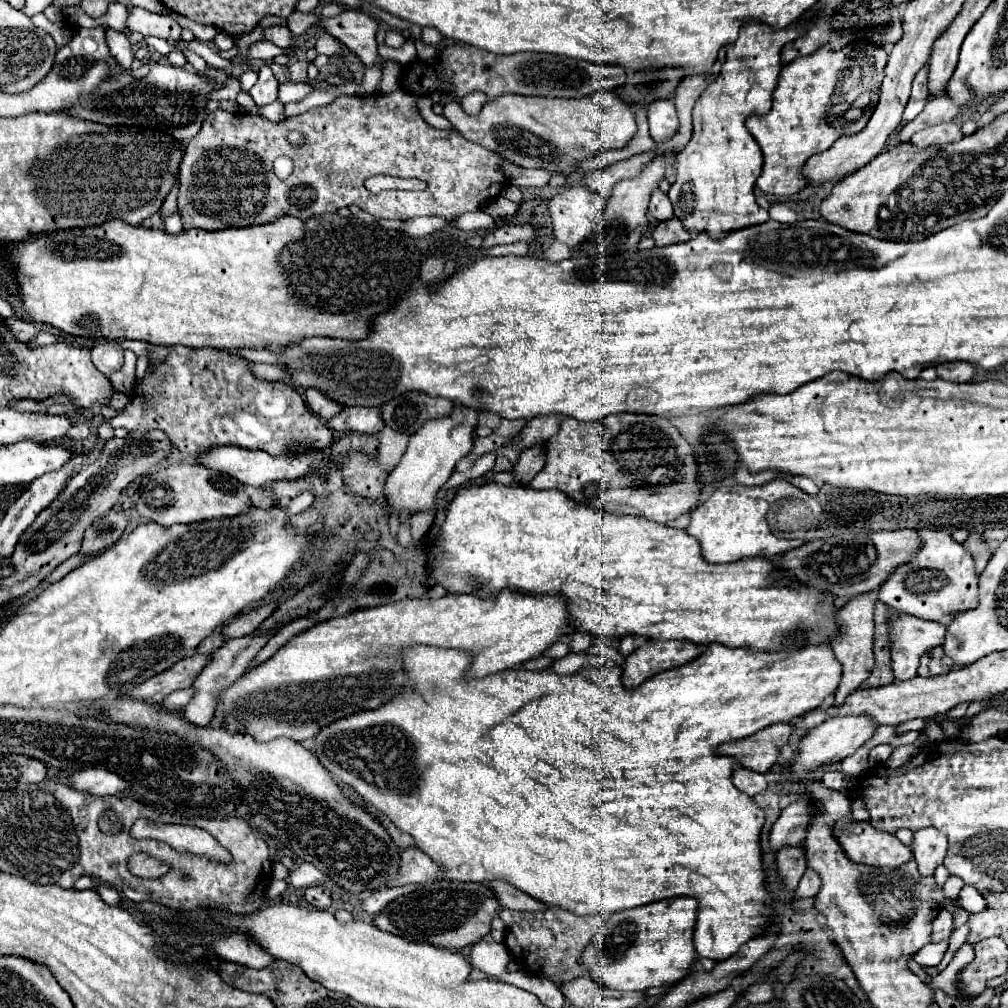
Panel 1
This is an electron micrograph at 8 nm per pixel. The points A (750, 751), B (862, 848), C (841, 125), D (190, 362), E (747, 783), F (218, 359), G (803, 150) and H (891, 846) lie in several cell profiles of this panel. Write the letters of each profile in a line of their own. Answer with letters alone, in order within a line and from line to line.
A
B H
C G
D F
E

